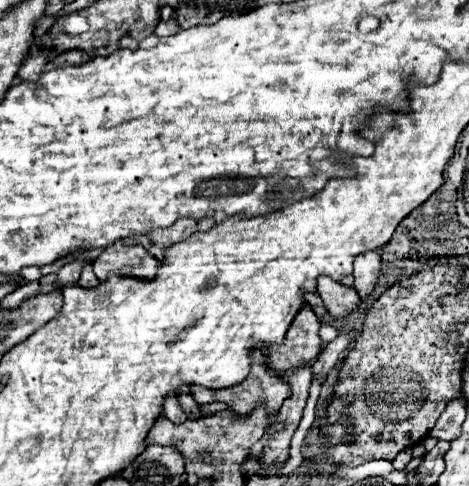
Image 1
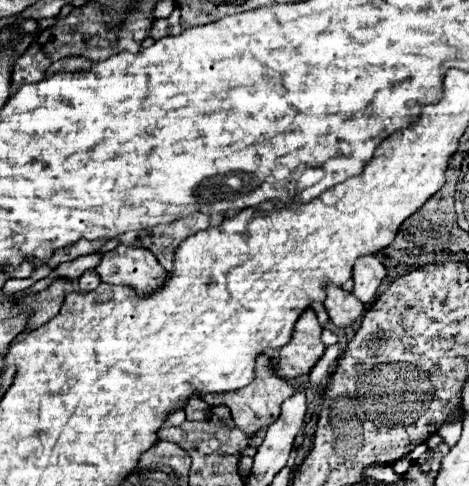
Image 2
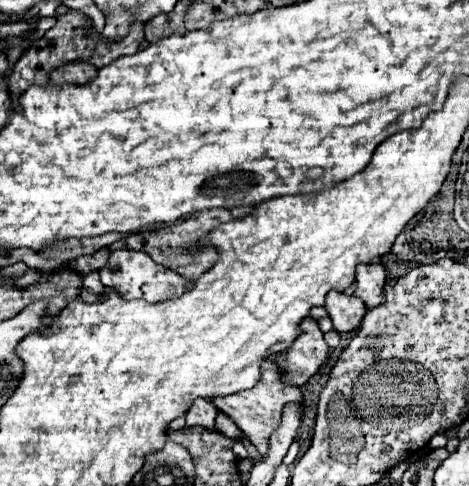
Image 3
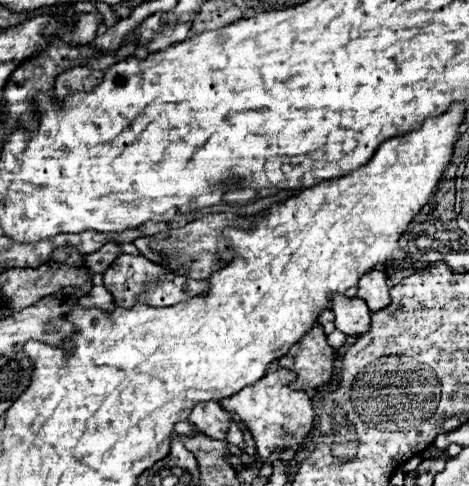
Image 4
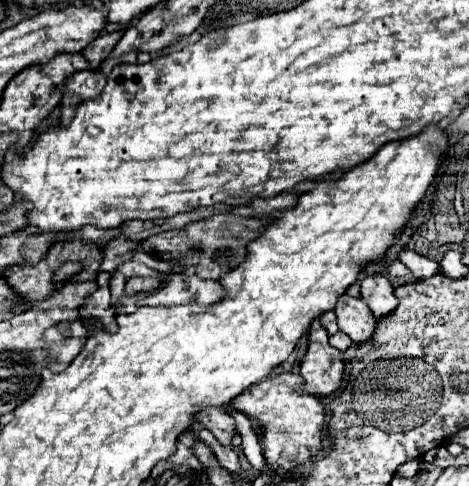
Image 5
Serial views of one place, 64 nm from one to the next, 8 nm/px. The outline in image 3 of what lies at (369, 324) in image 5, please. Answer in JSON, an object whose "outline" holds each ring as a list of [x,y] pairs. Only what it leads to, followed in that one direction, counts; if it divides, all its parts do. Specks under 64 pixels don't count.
{"outline":[[[338,290],[328,292],[324,306],[328,310],[328,316],[332,318],[334,330],[338,332],[350,332],[358,328],[366,314],[366,304],[360,298],[346,296],[344,292]]]}

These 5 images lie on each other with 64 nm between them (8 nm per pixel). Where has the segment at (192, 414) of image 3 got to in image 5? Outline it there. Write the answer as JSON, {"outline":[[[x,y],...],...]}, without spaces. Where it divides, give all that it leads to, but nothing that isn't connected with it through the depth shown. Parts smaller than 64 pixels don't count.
{"outline":[[[206,406],[196,414],[196,424],[210,430],[214,434],[214,438],[224,444],[230,446],[230,440],[236,432],[236,424],[234,418],[228,410],[222,408],[214,408],[214,406]]]}

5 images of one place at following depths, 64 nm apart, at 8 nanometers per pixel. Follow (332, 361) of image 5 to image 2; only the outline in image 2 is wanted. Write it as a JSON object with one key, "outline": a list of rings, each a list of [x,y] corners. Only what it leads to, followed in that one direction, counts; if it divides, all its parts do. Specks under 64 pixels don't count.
{"outline":[[[306,308],[294,326],[290,342],[278,350],[278,362],[274,366],[276,376],[296,378],[300,374],[310,374],[312,366],[324,354],[320,332],[322,326],[316,314],[312,308]]]}

